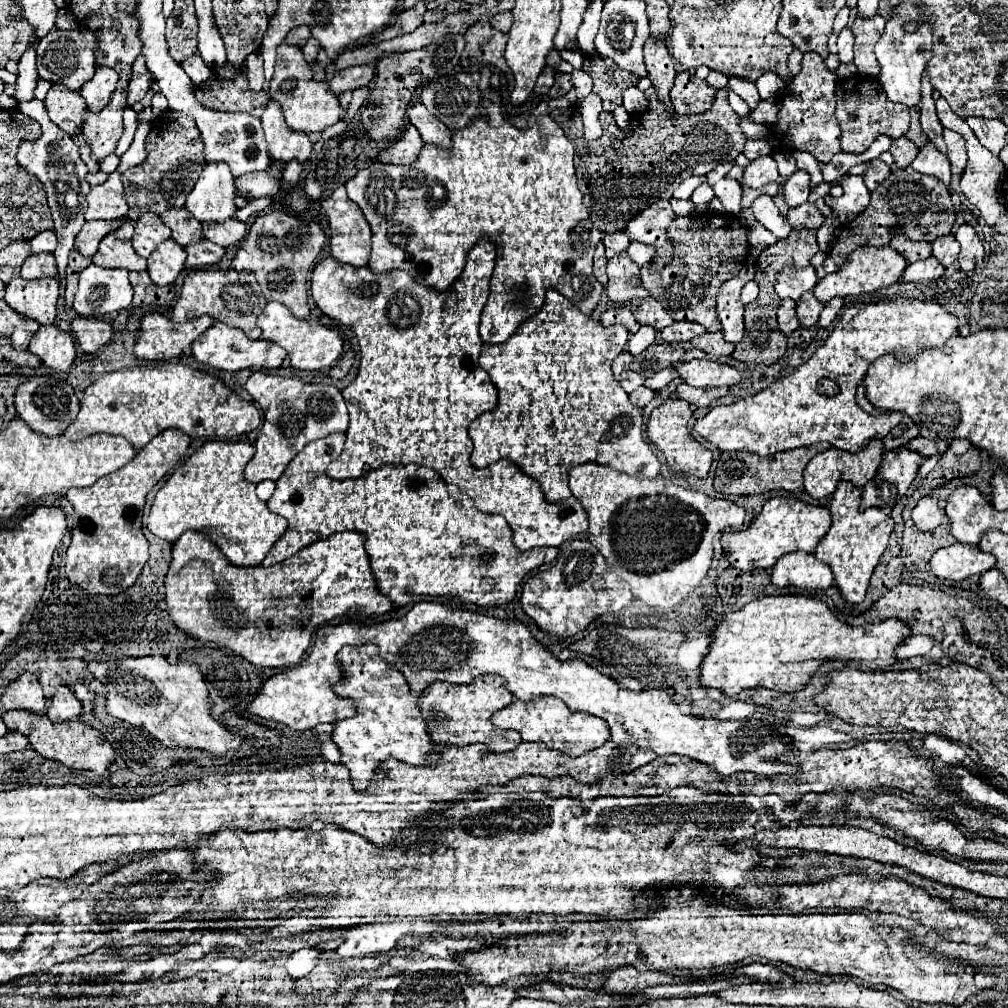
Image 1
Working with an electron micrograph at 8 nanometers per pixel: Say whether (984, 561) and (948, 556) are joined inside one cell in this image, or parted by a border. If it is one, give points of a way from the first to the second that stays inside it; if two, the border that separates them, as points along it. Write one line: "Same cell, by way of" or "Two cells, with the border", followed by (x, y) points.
Same cell, by way of (969, 567)

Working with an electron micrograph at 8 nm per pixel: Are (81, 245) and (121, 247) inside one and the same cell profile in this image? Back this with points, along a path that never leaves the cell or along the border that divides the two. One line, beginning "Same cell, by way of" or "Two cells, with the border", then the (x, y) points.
Two cells, with the border (92, 258), (95, 256), (103, 237), (110, 234), (117, 227), (122, 226), (125, 219)

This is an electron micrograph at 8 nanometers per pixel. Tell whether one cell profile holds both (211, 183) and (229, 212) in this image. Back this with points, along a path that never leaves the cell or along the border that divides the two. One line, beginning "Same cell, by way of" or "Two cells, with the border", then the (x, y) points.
Same cell, by way of (219, 198)

